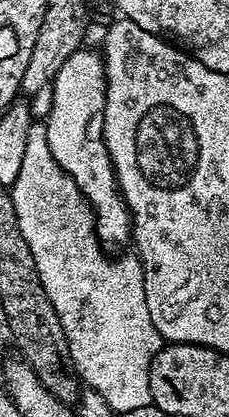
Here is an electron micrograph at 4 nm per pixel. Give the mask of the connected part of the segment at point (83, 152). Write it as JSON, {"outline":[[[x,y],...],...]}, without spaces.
{"outline":[[[81,48],[74,51],[69,58],[57,68],[55,78],[51,81],[53,88],[53,107],[50,108],[50,112],[46,119],[46,125],[44,131],[46,132],[46,140],[50,144],[50,152],[54,156],[54,160],[59,166],[61,166],[66,173],[69,174],[74,181],[78,184],[78,188],[83,192],[88,203],[91,204],[92,209],[96,216],[96,237],[100,239],[101,243],[109,244],[108,242],[125,242],[129,241],[132,232],[132,214],[128,211],[128,205],[124,203],[124,197],[120,195],[120,186],[116,183],[116,173],[112,167],[112,161],[110,160],[110,152],[106,148],[104,143],[104,93],[106,92],[106,84],[104,83],[104,60],[99,53],[96,54],[92,50],[87,48]]]}

